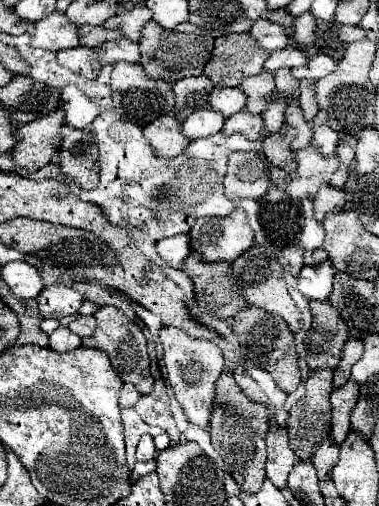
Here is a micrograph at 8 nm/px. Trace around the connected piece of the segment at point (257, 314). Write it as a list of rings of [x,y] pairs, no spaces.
[[[249,306],[245,310],[241,310],[239,314],[233,316],[233,334],[239,338],[239,344],[241,344],[241,352],[245,356],[245,360],[249,360],[251,364],[267,370],[275,384],[291,394],[297,390],[299,386],[299,368],[297,368],[297,354],[295,354],[295,344],[293,342],[293,336],[289,334],[289,328],[287,324],[273,316],[273,314],[267,314],[265,310],[261,308],[255,308],[255,306]]]

